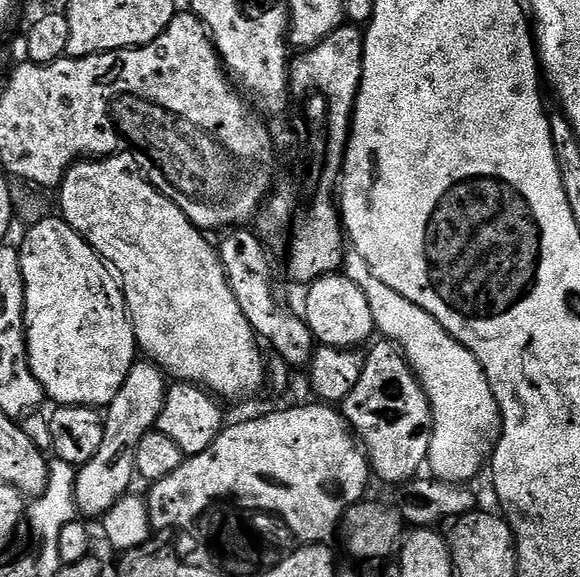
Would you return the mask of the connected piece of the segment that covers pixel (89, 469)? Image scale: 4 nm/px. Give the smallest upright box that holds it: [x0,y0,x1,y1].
[75,360,168,518]

